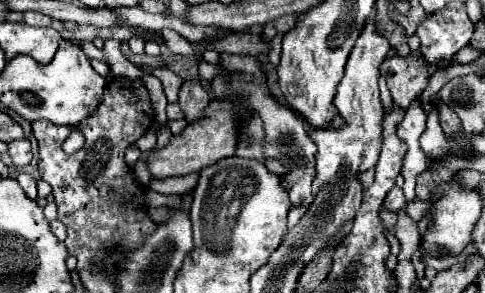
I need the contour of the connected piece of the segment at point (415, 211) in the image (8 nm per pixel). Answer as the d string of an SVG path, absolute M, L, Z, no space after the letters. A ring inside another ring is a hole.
M415 200L415 202L412 202L406 206L407 214L409 214L413 220L419 222L425 215L425 212L429 209L429 206L431 206L431 200Z

